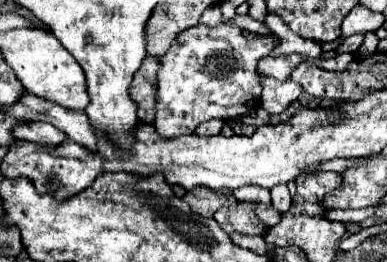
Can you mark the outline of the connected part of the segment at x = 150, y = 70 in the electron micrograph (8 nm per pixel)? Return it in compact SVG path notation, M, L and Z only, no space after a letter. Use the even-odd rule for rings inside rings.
M146 56L144 64L138 68L134 80L132 80L132 100L136 100L138 104L138 116L140 122L144 124L152 124L154 122L154 94L156 94L156 72L158 72L160 62L156 60L156 56Z

